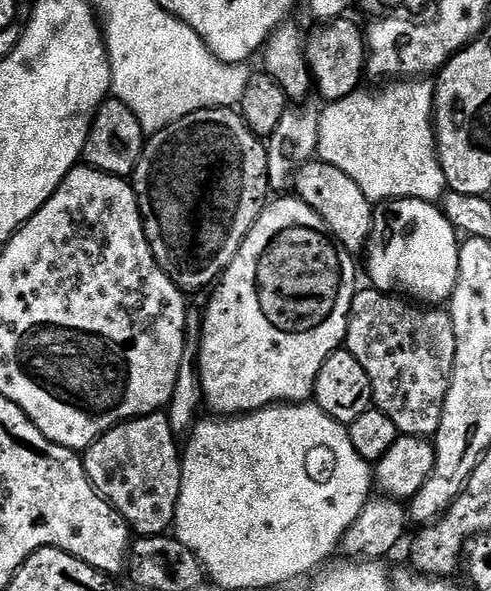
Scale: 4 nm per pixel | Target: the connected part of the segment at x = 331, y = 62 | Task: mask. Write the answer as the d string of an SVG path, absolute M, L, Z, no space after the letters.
M346 16L336 17L334 21L328 21L320 24L319 29L315 29L305 41L305 56L307 59L307 67L311 75L314 88L319 89L319 93L324 97L324 102L340 101L356 92L360 88L359 80L364 80L365 68L367 66L367 43L365 33L362 28L358 29L353 22L347 21Z

